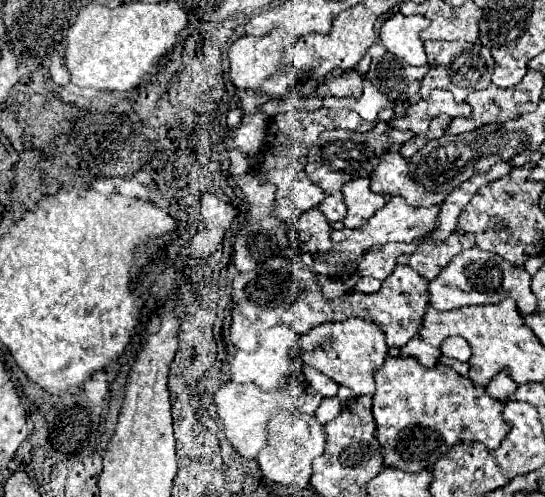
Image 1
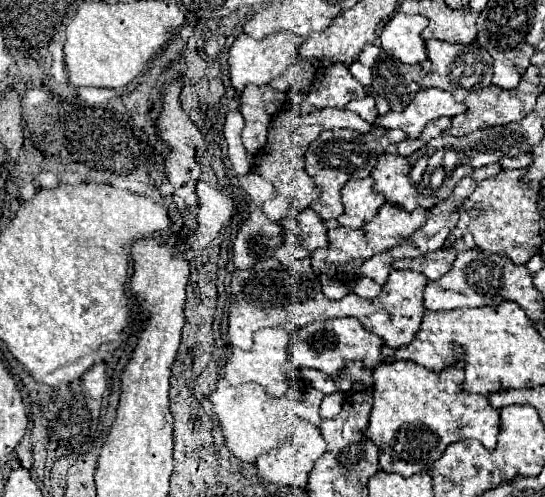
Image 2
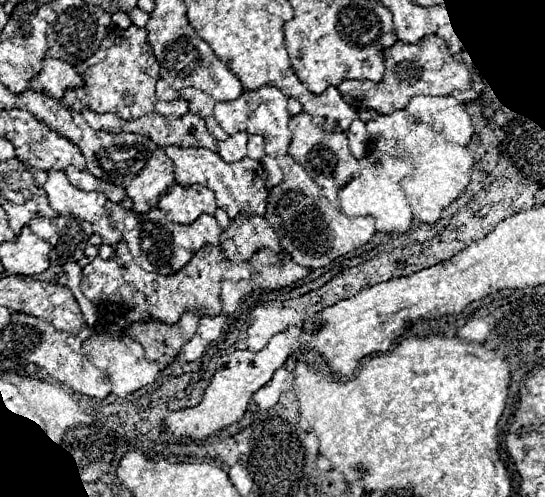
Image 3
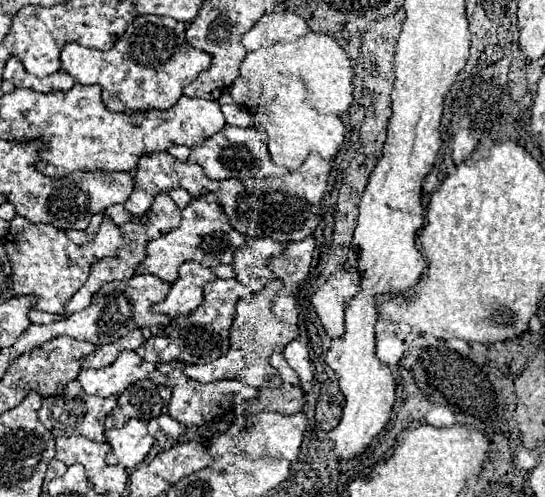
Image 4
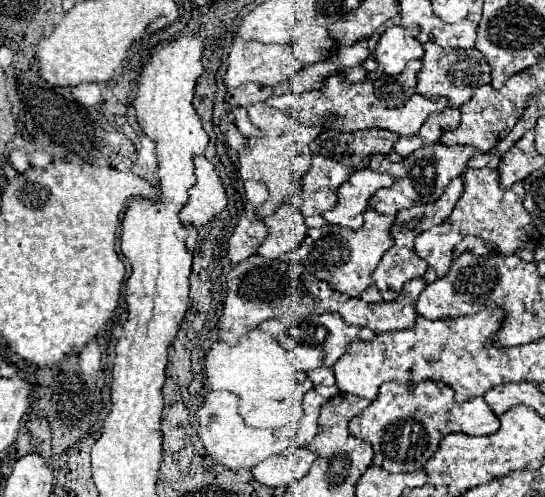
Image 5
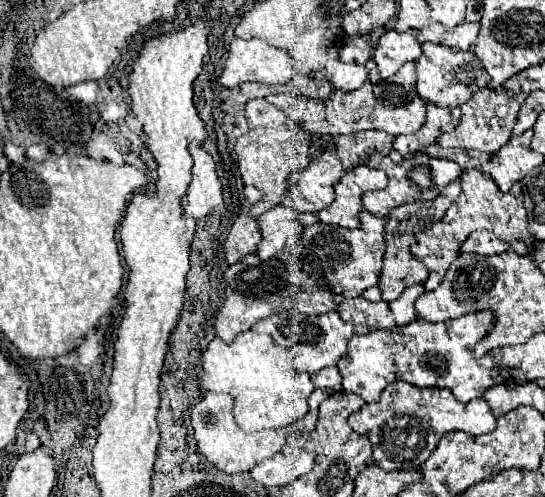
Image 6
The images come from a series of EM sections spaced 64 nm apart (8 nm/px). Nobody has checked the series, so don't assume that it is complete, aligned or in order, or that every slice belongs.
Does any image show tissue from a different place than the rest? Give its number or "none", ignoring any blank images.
none

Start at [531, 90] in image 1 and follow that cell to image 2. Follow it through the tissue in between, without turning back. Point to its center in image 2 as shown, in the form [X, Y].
[490, 107]

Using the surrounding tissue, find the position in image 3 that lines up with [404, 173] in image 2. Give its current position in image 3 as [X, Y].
[137, 180]

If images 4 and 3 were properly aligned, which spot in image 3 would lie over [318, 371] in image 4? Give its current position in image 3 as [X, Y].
[203, 359]

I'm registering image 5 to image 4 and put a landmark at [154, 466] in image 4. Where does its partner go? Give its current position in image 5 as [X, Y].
[374, 23]

